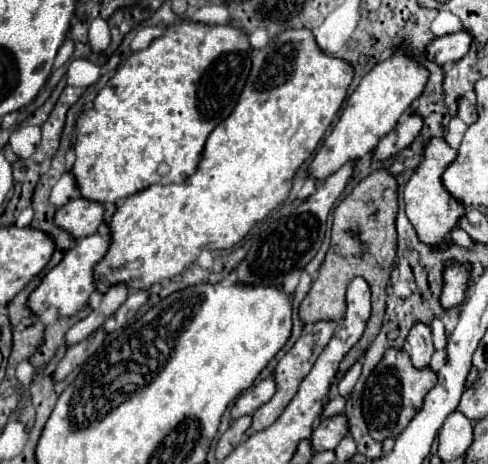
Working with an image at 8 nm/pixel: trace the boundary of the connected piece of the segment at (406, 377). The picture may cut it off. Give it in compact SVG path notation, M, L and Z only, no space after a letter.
M387 349L383 359L377 363L373 373L367 377L363 391L363 417L369 427L369 435L375 441L383 441L387 437L397 437L405 425L419 413L425 395L429 389L437 385L437 373L431 367L415 369L411 357L403 349Z

